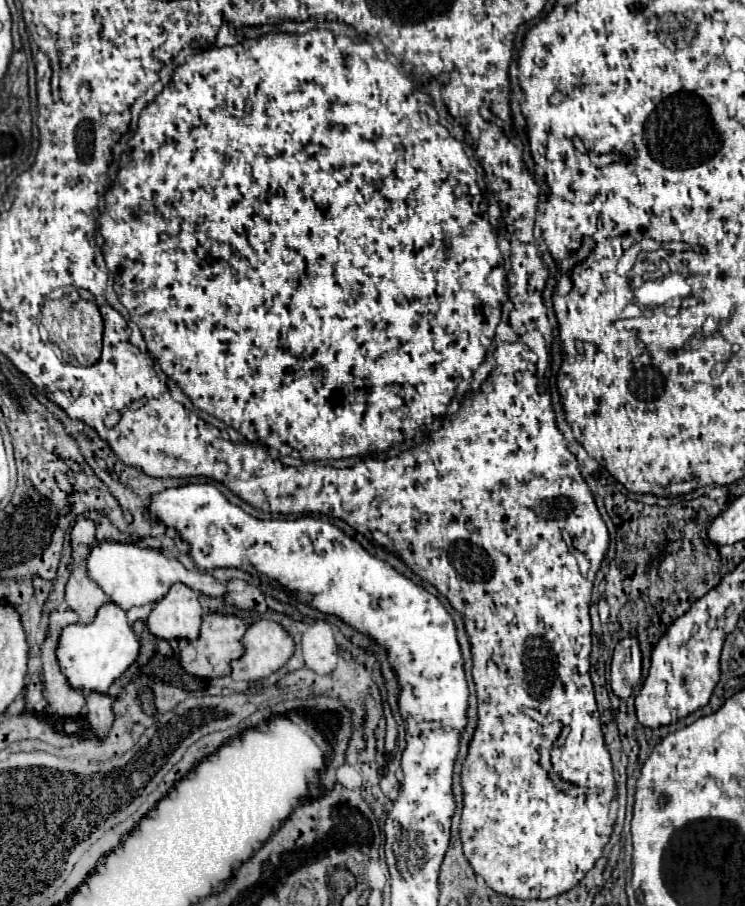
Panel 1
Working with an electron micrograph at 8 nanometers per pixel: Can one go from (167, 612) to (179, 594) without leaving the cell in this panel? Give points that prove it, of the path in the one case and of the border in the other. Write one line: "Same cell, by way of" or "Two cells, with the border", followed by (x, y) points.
Same cell, by way of (175, 603)

